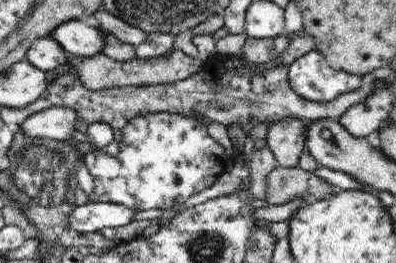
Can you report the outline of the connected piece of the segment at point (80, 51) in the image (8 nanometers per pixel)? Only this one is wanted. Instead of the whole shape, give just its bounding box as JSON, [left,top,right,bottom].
[50,20,103,56]

